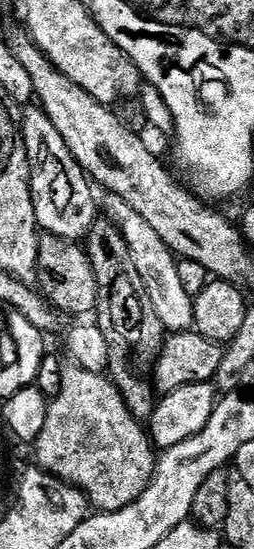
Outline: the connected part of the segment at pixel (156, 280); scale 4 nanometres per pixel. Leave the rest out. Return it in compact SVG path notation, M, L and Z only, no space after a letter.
M107 194L107 214L106 217L114 222L125 236L125 244L129 244L129 256L133 256L133 265L143 278L145 288L149 292L149 300L153 300L153 309L161 319L164 331L178 332L192 329L195 325L195 299L185 292L185 287L181 285L181 275L177 272L179 258L157 236L156 230L150 226L146 220L133 212L125 200L116 194Z

